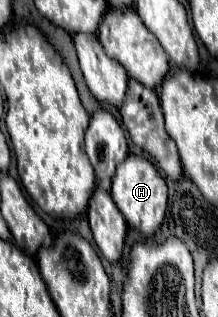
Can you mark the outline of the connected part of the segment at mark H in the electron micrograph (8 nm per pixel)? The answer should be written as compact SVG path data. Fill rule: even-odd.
M129 154L117 166L117 172L113 176L111 194L113 194L113 200L117 202L119 210L123 212L123 216L131 228L137 228L143 234L157 232L157 228L161 226L165 212L167 212L167 184L149 158Z

